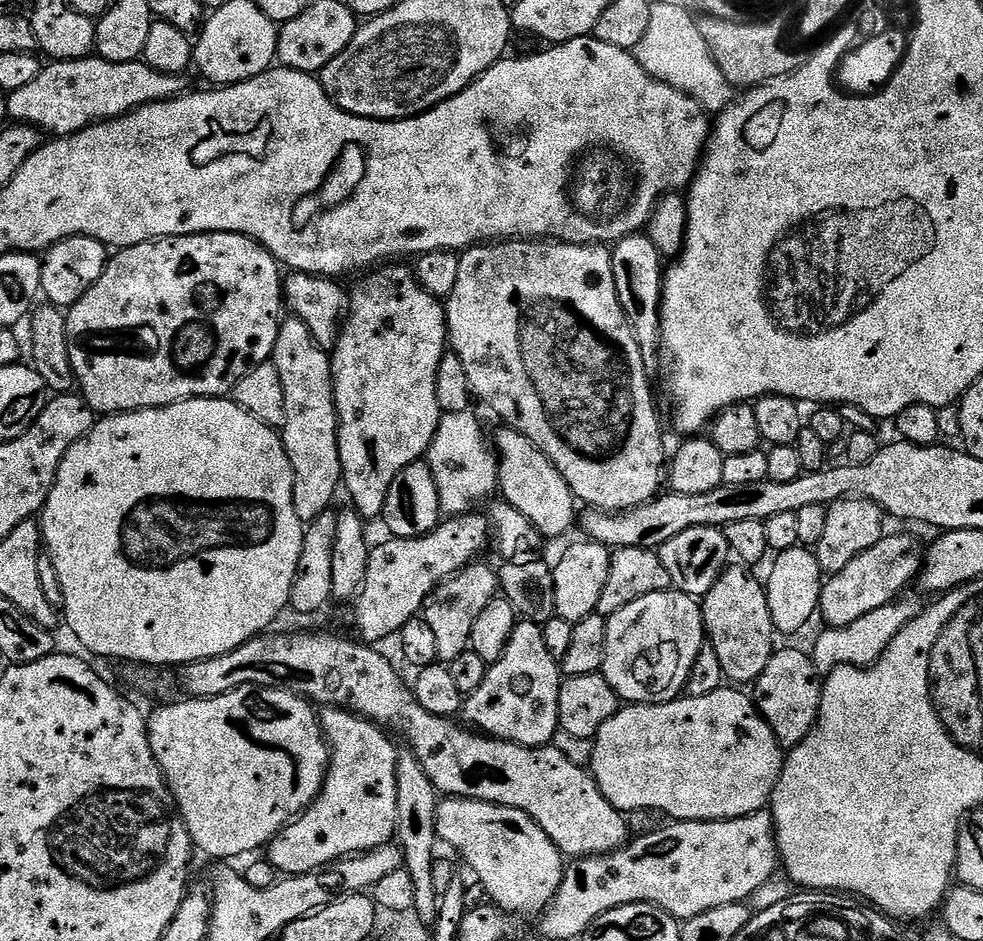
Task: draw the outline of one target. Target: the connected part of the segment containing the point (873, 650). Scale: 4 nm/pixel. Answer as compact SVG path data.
M900 603L880 607L862 618L858 618L856 622L850 622L850 626L824 630L824 633L817 638L816 645L810 648L812 664L817 673L826 678L843 664L852 664L855 668L867 668L869 664L875 664L890 642L916 614L916 610L910 605Z

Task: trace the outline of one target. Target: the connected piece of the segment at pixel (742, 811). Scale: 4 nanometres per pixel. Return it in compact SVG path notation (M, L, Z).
M725 686L714 690L714 694L706 694L706 698L685 695L683 698L666 700L663 704L629 703L621 707L620 711L614 714L614 718L610 718L610 722L606 722L602 730L598 730L592 745L590 771L592 777L596 779L596 785L602 790L602 794L622 813L631 814L631 812L640 812L643 808L653 808L656 812L665 812L673 821L729 820L765 811L769 807L773 790L780 783L780 771L784 765L786 752L780 741L777 740L774 730L760 715L760 710L756 707L753 697L749 693L747 696L744 692L747 691L736 686Z

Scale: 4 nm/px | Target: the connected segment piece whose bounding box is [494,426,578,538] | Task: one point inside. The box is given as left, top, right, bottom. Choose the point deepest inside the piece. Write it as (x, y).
(527, 480)

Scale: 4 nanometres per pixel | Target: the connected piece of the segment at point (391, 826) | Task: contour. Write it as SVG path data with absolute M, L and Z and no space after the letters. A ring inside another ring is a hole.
M328 706L319 713L320 729L324 731L324 739L330 749L328 757L328 773L324 779L324 785L321 786L320 792L316 796L316 800L304 812L300 813L291 824L288 824L274 839L266 845L266 859L276 867L277 873L284 876L301 876L307 872L314 872L321 868L327 868L329 864L333 864L345 856L354 856L362 852L369 852L383 844L393 843L396 835L396 827L398 826L398 774L396 773L396 754L397 745L392 745L392 740L387 736L385 729L381 725L365 720L364 717L356 715L355 712L347 710L337 710L335 707Z

